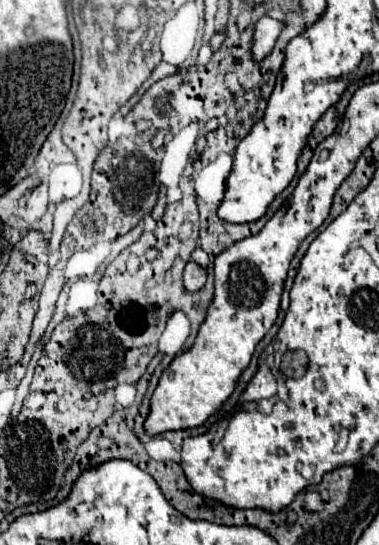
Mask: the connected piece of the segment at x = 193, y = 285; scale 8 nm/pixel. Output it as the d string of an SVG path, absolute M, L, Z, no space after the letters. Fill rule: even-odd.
M189 260L189 262L185 264L183 282L185 282L185 288L187 288L189 292L197 292L197 290L201 290L201 288L205 286L205 270L203 270L197 262Z

